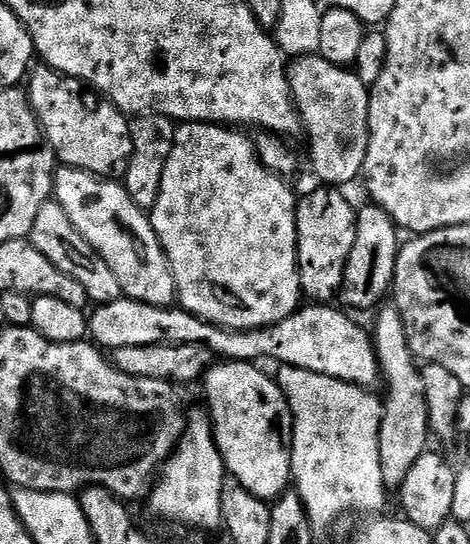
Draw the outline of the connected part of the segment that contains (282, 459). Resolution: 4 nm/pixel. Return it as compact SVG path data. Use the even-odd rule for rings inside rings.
M222 360L211 366L204 375L205 405L229 477L244 484L252 496L273 503L287 493L292 482L288 441L290 406L277 381L257 368L253 361Z

